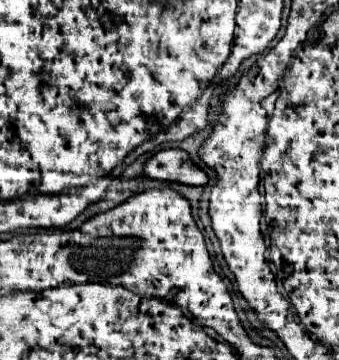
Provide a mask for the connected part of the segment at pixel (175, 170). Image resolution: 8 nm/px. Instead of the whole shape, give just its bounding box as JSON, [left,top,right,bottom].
[144,148,208,186]

